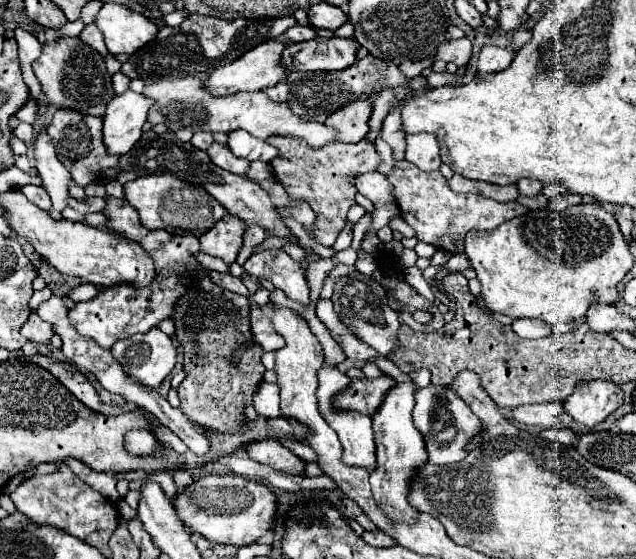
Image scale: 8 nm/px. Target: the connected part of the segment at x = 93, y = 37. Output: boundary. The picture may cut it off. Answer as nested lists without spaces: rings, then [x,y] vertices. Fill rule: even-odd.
[[[88,24],[78,38],[82,38],[82,42],[86,42],[86,44],[92,46],[94,50],[98,50],[98,54],[102,54],[102,56],[108,54],[108,50],[106,50],[106,46],[104,46],[104,38],[102,38],[100,30],[96,28],[96,24]]]

